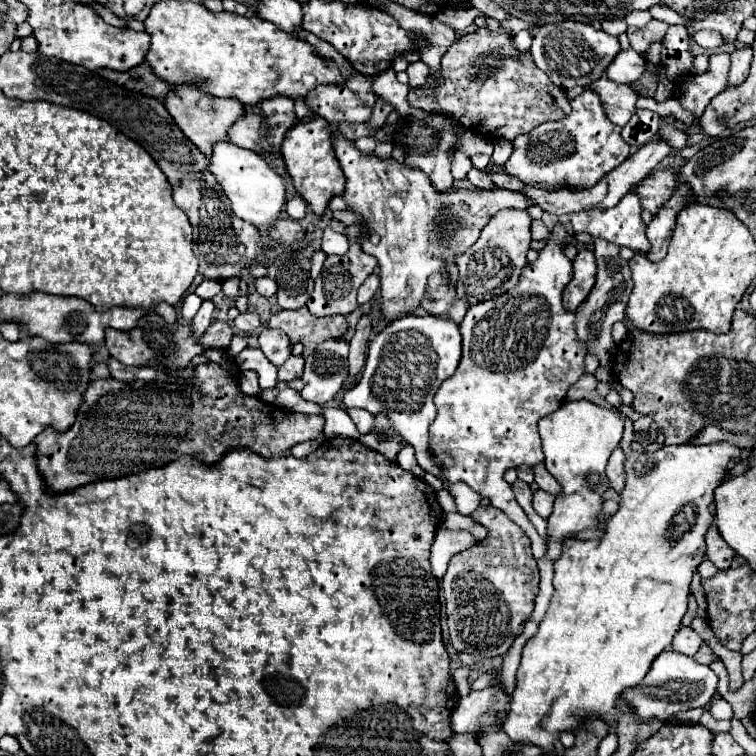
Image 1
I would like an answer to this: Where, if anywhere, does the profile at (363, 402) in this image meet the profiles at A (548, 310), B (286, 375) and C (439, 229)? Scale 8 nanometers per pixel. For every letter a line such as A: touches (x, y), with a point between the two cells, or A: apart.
A: touches (434, 420)
B: apart
C: touches (402, 316)

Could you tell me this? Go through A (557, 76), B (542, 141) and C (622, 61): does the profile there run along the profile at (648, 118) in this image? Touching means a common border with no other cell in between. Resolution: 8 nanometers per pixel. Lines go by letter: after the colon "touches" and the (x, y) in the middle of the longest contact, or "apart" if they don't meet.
A: apart
B: touches (624, 138)
C: apart

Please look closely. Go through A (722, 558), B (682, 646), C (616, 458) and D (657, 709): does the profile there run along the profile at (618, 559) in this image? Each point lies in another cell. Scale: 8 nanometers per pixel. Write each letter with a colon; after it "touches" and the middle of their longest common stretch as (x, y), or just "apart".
A: touches (705, 540)
B: touches (674, 635)
C: touches (624, 473)
D: touches (646, 672)

